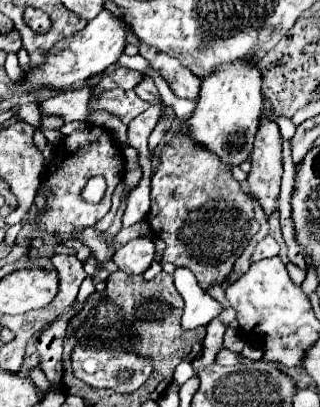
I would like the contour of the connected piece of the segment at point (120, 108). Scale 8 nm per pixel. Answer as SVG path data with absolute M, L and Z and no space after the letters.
M113 89L105 91L99 101L91 99L89 109L105 109L111 115L117 115L125 125L131 123L139 113L147 111L151 105L147 101L141 101L135 91L123 91L123 89Z

